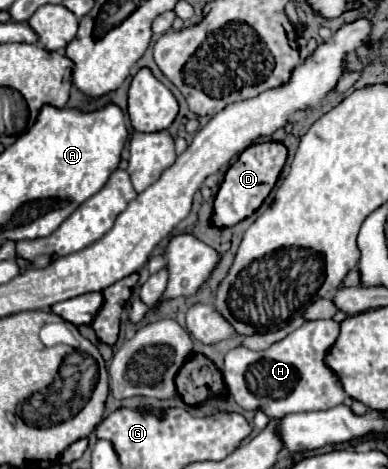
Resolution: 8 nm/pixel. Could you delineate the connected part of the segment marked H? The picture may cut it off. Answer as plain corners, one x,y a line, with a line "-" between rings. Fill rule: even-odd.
314,320
314,322
306,322
304,326
288,334
282,342
272,344
268,350
254,352
242,346
230,350
226,354
224,372
222,372
226,390
232,394
236,404
242,406
244,410
262,410
266,416
272,416
272,418
282,418
292,412
328,410
338,406
340,402
344,402
346,392
342,390
342,384
338,382
338,378
334,378
334,370
326,366
326,354
330,352
330,346
334,346
334,342
338,340
339,331
340,324
334,320

